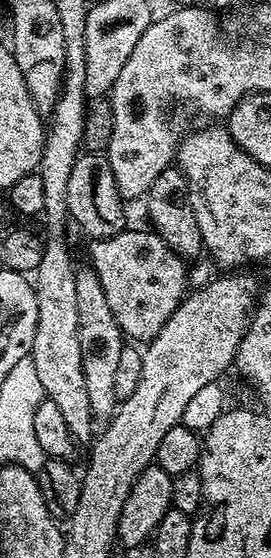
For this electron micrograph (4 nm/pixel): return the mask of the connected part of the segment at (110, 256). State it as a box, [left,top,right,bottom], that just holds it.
[88,227,189,343]

